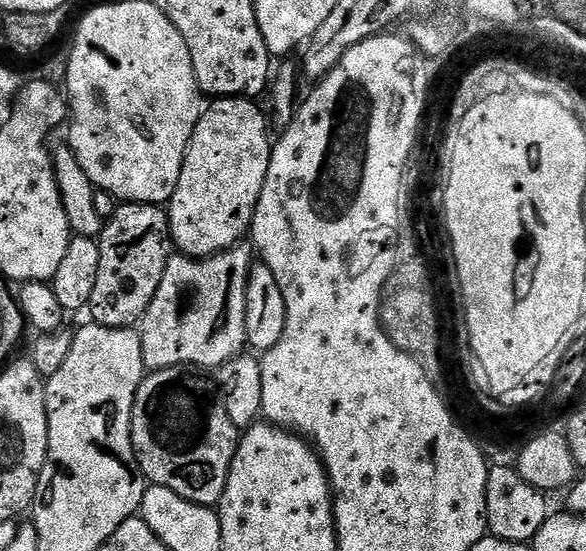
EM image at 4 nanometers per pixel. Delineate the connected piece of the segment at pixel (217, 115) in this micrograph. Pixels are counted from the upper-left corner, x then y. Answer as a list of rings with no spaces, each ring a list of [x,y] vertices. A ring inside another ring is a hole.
[[[219,96],[212,102],[215,103],[204,109],[193,128],[177,188],[166,207],[174,249],[189,258],[211,258],[240,245],[248,237],[257,200],[261,200],[265,188],[265,176],[269,176],[273,134],[271,138],[260,103],[246,96]]]

